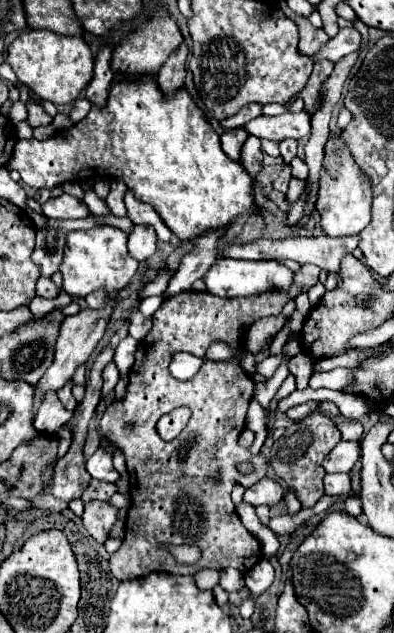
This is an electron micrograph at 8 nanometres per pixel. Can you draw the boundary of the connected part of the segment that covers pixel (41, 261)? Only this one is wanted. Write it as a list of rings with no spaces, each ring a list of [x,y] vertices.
[[[47,220],[45,228],[37,232],[35,250],[33,250],[33,262],[39,266],[41,276],[51,276],[59,270],[63,248],[65,248],[65,236],[71,230],[85,228],[85,220]]]

